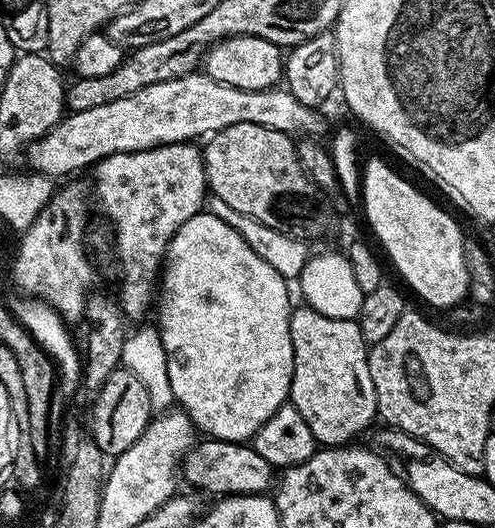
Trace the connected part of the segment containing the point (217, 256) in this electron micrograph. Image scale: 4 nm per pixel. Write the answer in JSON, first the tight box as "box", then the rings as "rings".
{"box":[157,211,293,442],"rings":[[[201,211],[193,215],[193,219],[181,223],[177,235],[173,235],[161,270],[161,288],[157,293],[157,309],[159,305],[157,328],[161,335],[161,343],[165,347],[165,355],[169,363],[169,384],[173,387],[178,408],[187,414],[188,419],[195,424],[200,434],[216,441],[250,442],[256,431],[265,423],[265,419],[272,417],[288,400],[293,379],[293,343],[289,331],[293,302],[287,294],[287,285],[289,285],[288,278],[273,271],[273,267],[269,267],[269,263],[265,263],[265,259],[261,259],[261,255],[257,255],[257,251],[253,251],[249,243],[245,243],[245,239],[236,229],[229,227],[225,219],[209,211]]]}

